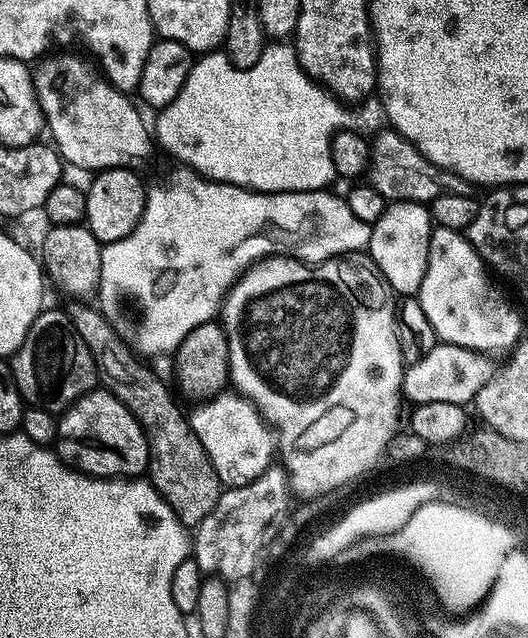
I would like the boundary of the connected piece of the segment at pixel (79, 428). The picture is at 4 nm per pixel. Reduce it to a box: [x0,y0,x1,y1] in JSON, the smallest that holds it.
[54,387,148,479]

